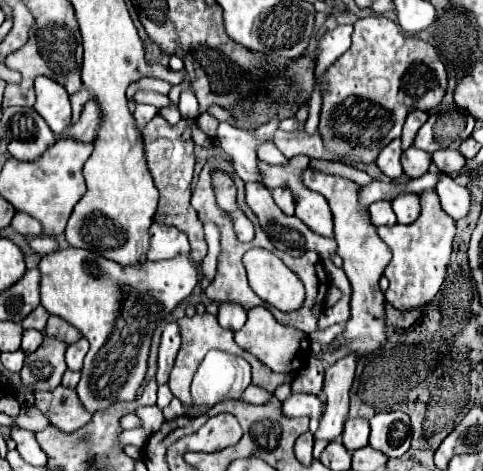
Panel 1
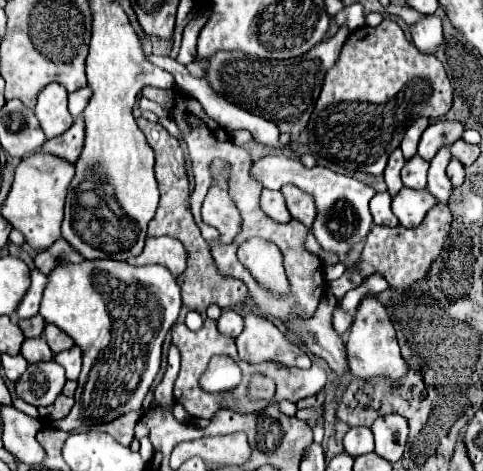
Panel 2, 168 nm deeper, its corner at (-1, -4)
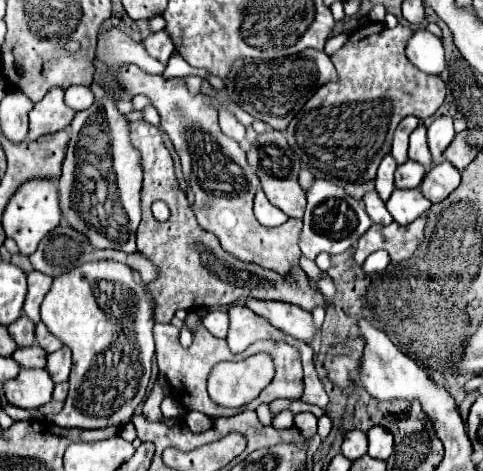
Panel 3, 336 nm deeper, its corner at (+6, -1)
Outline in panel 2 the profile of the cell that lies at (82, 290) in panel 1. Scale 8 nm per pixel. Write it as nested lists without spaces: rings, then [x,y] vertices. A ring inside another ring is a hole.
[[[113,259],[81,261],[77,265],[73,263],[57,265],[49,273],[49,281],[43,293],[39,313],[47,323],[53,323],[59,329],[63,329],[81,347],[83,371],[77,379],[79,385],[75,391],[75,405],[71,413],[61,421],[53,421],[51,427],[73,431],[81,425],[109,423],[127,411],[139,409],[159,371],[161,345],[165,333],[177,321],[179,311],[181,311],[181,287],[177,283],[177,277],[173,277],[171,271],[163,265],[133,267],[129,263],[113,261]]]

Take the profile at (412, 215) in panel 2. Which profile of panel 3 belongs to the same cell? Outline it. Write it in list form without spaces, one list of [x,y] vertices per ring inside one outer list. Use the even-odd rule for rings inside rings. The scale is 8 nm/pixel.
[[[394,190],[390,200],[386,202],[388,212],[392,214],[394,222],[398,222],[398,224],[414,222],[430,206],[432,206],[432,202],[426,200],[420,190]]]

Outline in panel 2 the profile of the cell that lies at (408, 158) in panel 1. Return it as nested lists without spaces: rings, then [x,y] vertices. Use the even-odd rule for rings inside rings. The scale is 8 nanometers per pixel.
[[[415,155],[411,157],[405,167],[401,169],[401,179],[403,179],[403,185],[405,187],[411,187],[411,189],[425,189],[427,187],[427,169],[429,169],[429,163]]]

